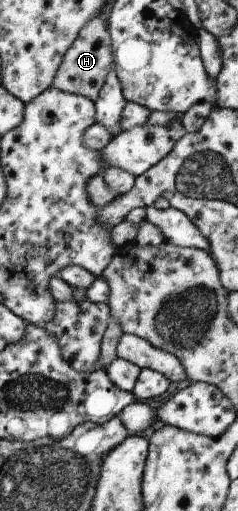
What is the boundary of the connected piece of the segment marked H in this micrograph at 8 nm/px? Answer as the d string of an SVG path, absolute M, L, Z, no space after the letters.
M99 16L93 17L93 19L89 19L85 23L85 27L81 27L81 31L77 33L75 41L65 51L65 55L63 55L59 67L57 67L55 77L53 77L52 86L55 89L82 95L91 101L95 101L97 95L99 95L101 85L105 83L105 77L113 69L113 53L110 47L106 24Z

